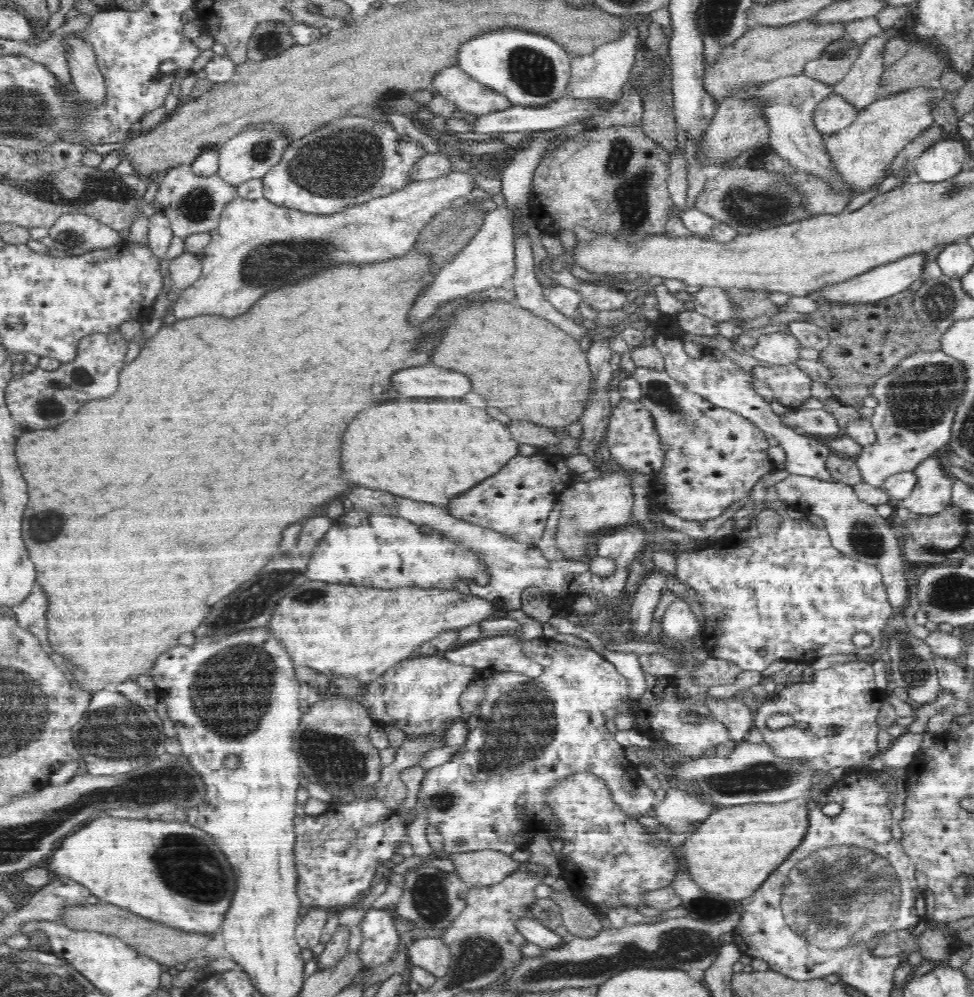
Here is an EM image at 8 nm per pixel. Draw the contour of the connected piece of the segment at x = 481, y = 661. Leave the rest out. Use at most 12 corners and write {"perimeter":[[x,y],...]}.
{"perimeter":[[524,638],[459,643],[442,656],[482,673],[536,678],[540,664],[522,653]]}

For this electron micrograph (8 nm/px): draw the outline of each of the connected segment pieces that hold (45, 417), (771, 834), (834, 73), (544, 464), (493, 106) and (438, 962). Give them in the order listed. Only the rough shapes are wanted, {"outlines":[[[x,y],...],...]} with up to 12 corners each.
{"outlines":[[[119,330],[94,333],[54,372],[35,366],[4,389],[32,431],[116,392],[127,364]],[[807,791],[719,806],[682,843],[706,892],[747,899],[802,842]],[[849,35],[834,40],[804,64],[824,84],[844,80],[861,46]],[[516,455],[449,500],[458,520],[536,546],[574,482],[561,456]],[[458,65],[440,70],[431,90],[471,115],[513,106]],[[441,938],[416,939],[408,963],[440,978],[451,952]]]}

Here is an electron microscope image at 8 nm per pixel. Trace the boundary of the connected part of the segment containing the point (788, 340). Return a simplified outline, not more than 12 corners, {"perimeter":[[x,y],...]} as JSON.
{"perimeter":[[792,334],[760,335],[751,350],[734,346],[772,364],[790,364],[802,345]]}

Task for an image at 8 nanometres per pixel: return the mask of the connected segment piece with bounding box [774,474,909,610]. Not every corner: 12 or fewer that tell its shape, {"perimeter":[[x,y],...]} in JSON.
{"perimeter":[[790,474],[774,485],[790,508],[822,517],[831,545],[883,575],[906,608],[896,529],[850,485]]}

